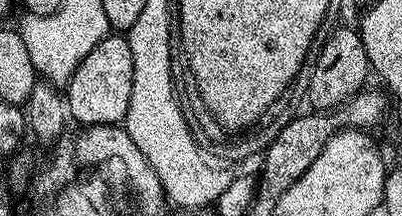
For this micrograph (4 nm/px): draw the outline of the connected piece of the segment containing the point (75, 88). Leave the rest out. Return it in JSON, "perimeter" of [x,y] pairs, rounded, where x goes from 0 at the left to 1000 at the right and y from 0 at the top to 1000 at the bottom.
{"perimeter":[[[266,162],[256,190],[239,199],[219,255],[189,310],[189,329],[159,398],[164,495],[177,546],[197,560],[197,583],[219,579],[303,579],[318,532],[321,458],[328,435],[328,384],[333,380],[333,296],[328,292],[328,231],[316,176],[303,162]]]}

